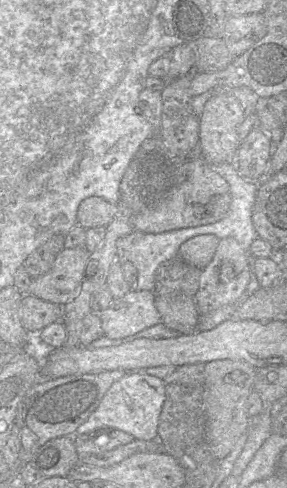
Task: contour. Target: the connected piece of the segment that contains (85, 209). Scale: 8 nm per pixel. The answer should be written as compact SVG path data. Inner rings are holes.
M101 197L86 198L79 206L78 225L91 229L107 227L120 211L120 204L114 204Z

